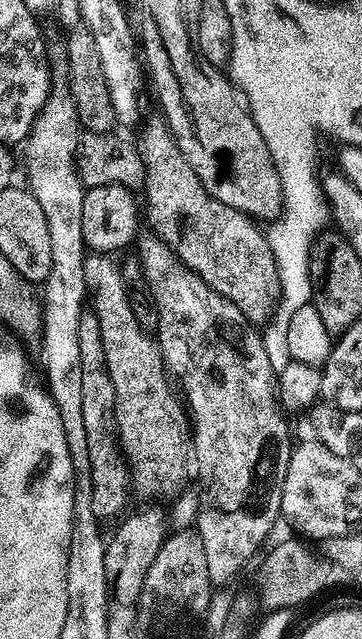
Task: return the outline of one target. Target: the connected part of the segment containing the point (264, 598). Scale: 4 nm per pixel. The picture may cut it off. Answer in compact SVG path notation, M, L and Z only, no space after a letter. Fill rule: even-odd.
M289 538L285 542L275 544L272 552L263 560L259 573L255 576L255 592L258 603L266 607L268 613L279 608L297 609L298 604L307 604L314 596L319 596L331 584L332 565L322 555L310 552L308 545L299 538Z

